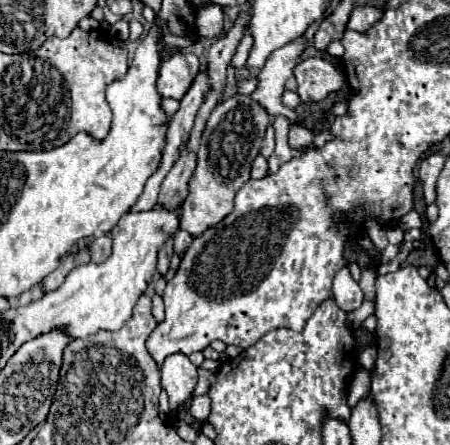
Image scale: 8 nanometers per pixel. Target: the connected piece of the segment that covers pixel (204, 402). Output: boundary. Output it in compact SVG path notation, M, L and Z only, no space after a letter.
M199 395L199 397L193 397L191 399L191 405L189 405L189 413L199 419L199 421L207 421L209 413L211 413L211 399L209 395Z

